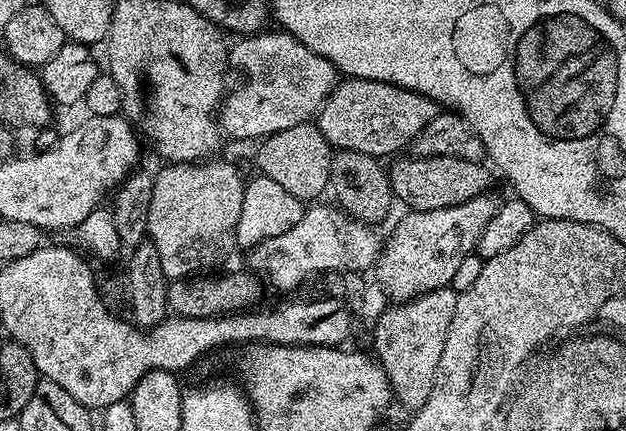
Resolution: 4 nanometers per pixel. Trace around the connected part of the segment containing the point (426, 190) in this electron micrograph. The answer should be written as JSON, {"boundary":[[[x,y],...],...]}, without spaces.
{"boundary":[[[416,155],[412,159],[396,159],[396,164],[389,168],[392,197],[398,203],[400,200],[404,209],[424,212],[441,210],[445,206],[461,206],[461,202],[469,202],[469,198],[482,196],[490,189],[487,187],[491,184],[492,169],[486,163],[478,160],[467,161],[455,156]]]}

